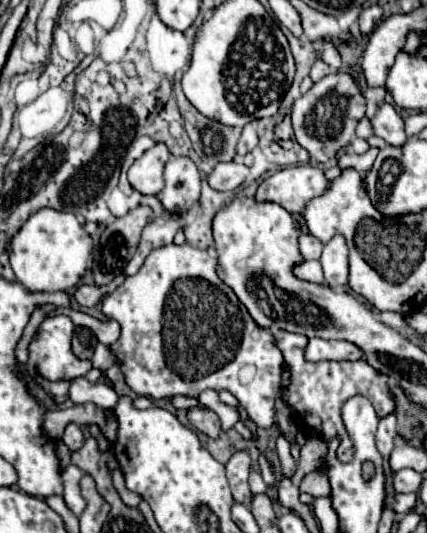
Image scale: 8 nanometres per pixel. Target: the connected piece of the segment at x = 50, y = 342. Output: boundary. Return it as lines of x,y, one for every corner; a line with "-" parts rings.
50,316
40,324
38,332
34,334
34,338
32,338
30,346
28,346
28,360
24,364
26,374
32,380
42,376
42,378
48,378
50,382
60,382
60,380
70,382
70,380
80,378
80,376
84,376
86,372
92,370
90,360
80,360
80,358
74,356
72,344
70,344
72,332
74,332
74,324
66,316

